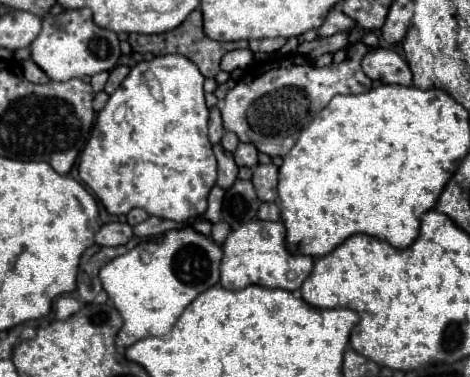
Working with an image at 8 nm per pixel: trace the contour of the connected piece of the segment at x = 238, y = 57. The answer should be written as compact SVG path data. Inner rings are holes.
M238 49L238 51L230 51L222 57L220 69L222 71L234 71L234 69L246 69L252 63L252 51L250 49Z

